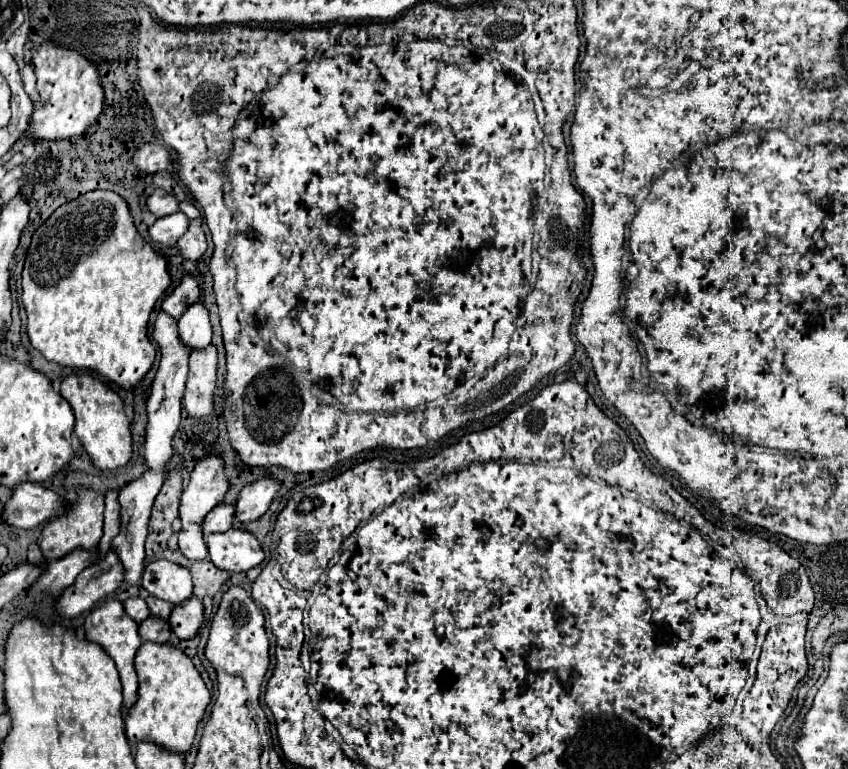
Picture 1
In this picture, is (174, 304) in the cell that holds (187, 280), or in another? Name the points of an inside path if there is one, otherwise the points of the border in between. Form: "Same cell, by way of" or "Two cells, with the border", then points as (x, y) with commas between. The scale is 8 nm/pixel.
Same cell, by way of (183, 292)

